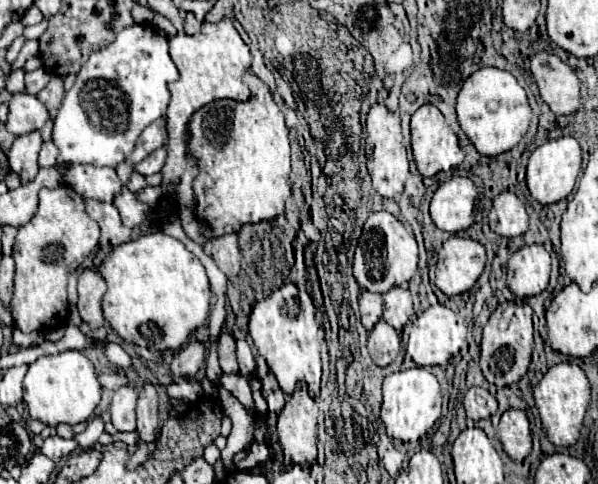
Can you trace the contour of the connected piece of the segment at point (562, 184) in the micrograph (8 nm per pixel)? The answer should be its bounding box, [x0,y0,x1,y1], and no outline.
[526,137,582,205]

